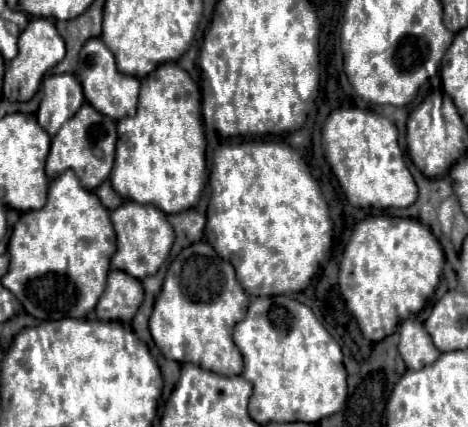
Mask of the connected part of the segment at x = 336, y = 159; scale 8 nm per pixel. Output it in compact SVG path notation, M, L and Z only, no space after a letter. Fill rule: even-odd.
M337 108L321 130L323 156L347 200L357 208L405 208L417 200L417 186L403 162L397 128L383 116L361 108Z

